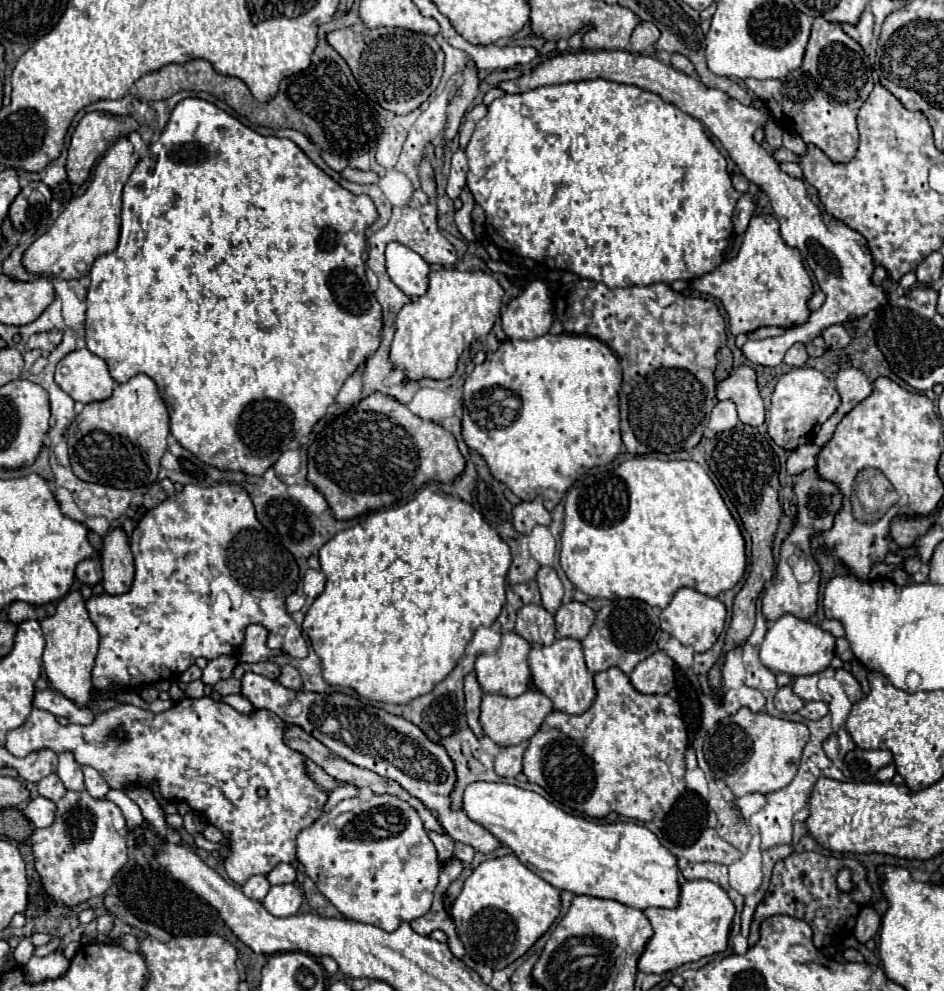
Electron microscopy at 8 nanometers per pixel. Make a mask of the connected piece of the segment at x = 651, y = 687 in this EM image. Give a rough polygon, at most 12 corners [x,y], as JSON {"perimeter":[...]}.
{"perimeter":[[664,651],[636,665],[630,681],[646,695],[674,687],[672,659]]}

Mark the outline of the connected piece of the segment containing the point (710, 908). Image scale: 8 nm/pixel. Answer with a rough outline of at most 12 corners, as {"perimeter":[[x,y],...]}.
{"perimeter":[[706,879],[674,909],[648,907],[642,973],[666,973],[728,945],[734,905]]}

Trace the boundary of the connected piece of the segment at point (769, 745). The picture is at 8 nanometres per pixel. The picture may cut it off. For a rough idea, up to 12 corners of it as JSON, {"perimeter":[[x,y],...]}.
{"perimeter":[[742,707],[704,759],[734,797],[792,781],[804,723]]}

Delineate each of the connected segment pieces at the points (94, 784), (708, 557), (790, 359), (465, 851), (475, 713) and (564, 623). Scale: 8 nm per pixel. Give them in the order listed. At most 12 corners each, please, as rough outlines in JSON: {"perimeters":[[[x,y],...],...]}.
{"perimeters":[[[82,767],[86,791],[94,799],[104,799],[108,783],[92,769]],[[634,457],[566,495],[560,565],[664,609],[746,569],[694,461]],[[794,343],[784,357],[790,367],[802,367],[808,359],[806,347]],[[456,843],[454,857],[470,865],[474,849],[466,843]],[[474,673],[464,677],[466,717],[476,737],[482,737],[482,689]],[[578,601],[556,613],[560,637],[582,641],[594,611]]]}

